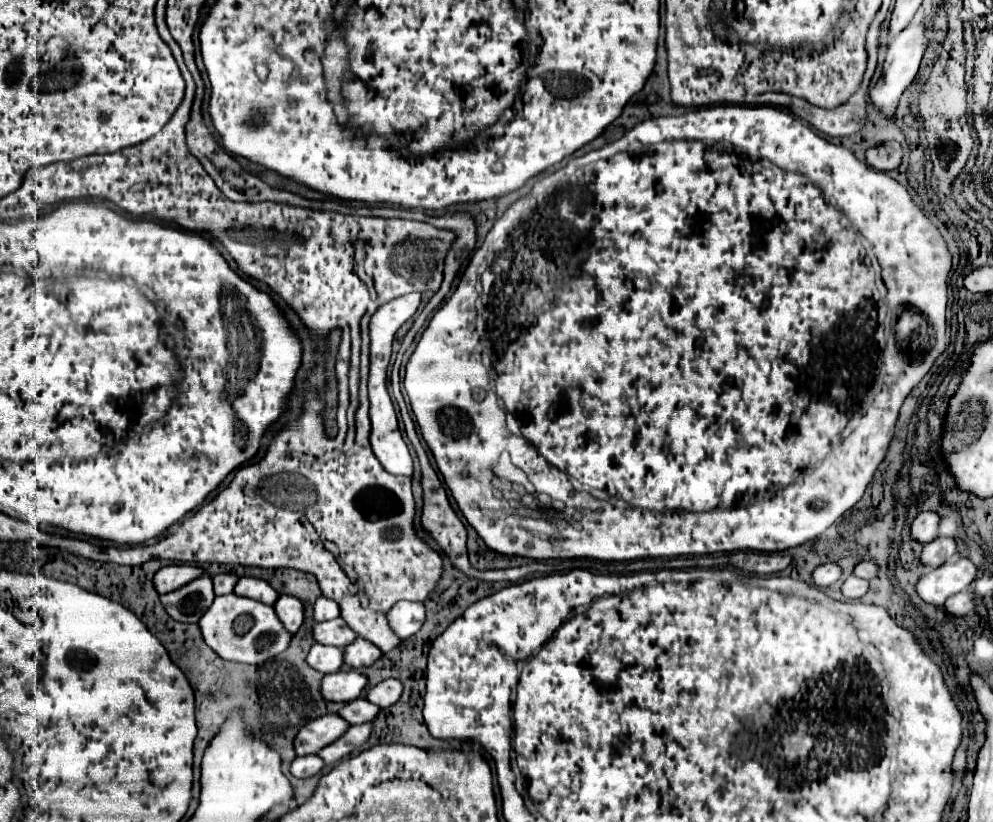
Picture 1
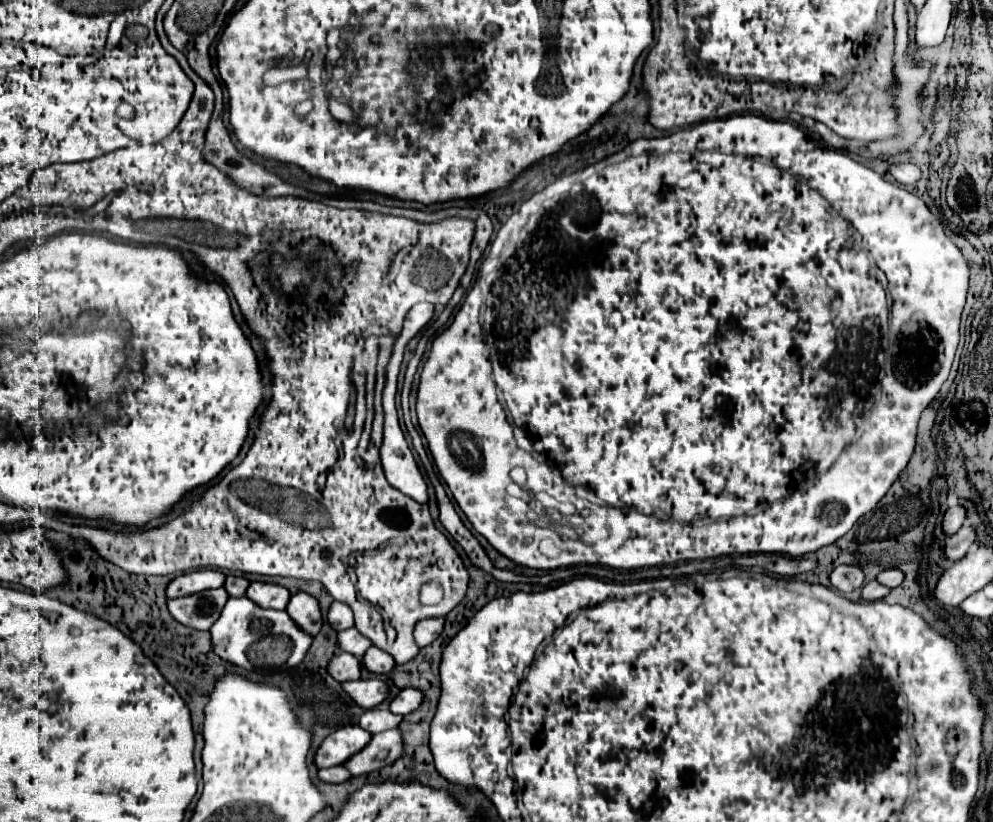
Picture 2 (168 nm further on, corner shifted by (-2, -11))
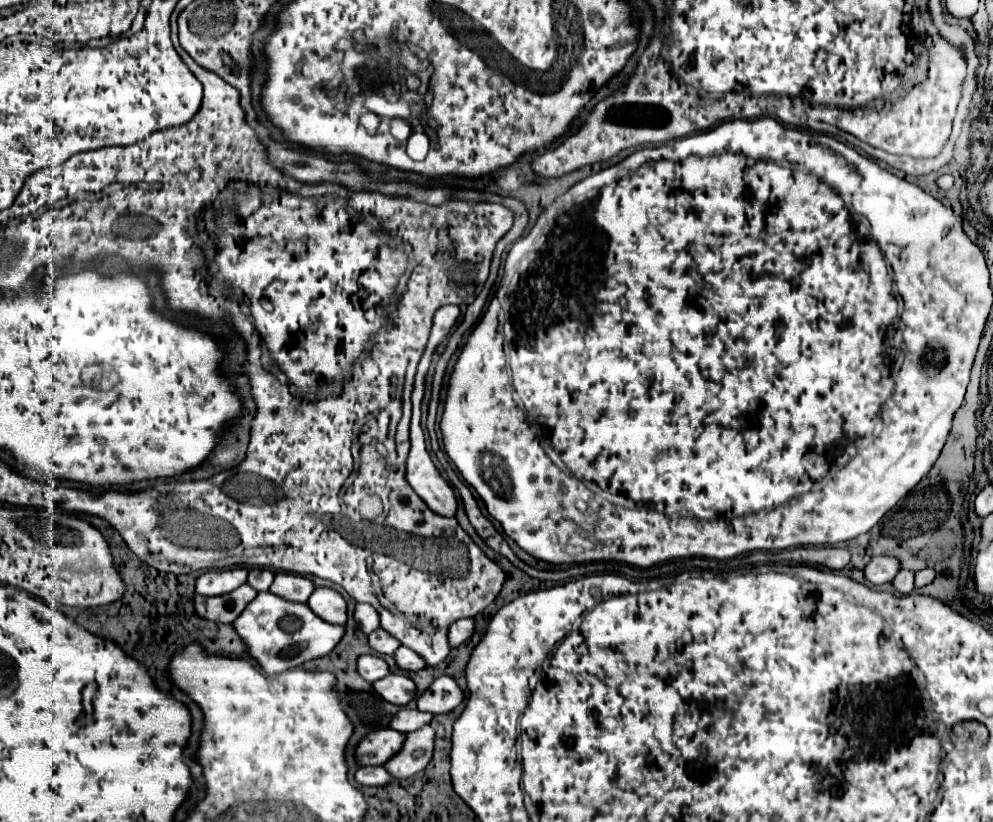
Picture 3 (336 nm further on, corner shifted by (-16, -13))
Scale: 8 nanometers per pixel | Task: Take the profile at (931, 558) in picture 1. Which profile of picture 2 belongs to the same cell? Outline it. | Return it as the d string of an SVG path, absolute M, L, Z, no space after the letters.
M964 524L956 534L952 534L948 540L946 540L946 546L944 546L944 558L950 560L950 562L956 562L960 560L968 548L974 544L974 530L972 526Z

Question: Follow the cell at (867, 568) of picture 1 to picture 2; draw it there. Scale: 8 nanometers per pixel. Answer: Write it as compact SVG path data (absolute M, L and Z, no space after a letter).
M882 570L876 580L882 584L882 586L888 586L888 588L896 588L902 584L904 580L904 574L900 570Z

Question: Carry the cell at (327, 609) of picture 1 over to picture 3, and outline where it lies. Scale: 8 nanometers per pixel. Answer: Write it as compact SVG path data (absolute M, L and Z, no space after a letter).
M358 604L354 610L354 618L360 624L364 634L370 634L370 632L380 628L380 616L370 604Z

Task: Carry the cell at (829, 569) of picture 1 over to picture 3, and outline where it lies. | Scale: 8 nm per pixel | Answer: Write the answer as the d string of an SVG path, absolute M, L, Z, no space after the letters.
M876 556L866 566L866 578L872 584L884 584L894 580L894 576L900 572L900 558L896 556Z

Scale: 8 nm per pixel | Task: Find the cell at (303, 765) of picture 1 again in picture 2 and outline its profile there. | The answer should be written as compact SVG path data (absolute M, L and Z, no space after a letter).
M334 766L334 768L320 768L318 770L318 778L322 782L344 782L344 780L350 778L350 774L342 766Z

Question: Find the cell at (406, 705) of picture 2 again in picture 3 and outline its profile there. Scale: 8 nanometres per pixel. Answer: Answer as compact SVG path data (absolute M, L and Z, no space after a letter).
M452 676L436 678L430 688L418 698L418 710L446 714L452 712L464 700L464 692Z

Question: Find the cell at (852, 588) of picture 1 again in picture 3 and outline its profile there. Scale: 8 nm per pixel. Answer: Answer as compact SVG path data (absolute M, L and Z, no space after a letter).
M900 570L898 576L894 578L894 586L896 590L900 590L902 594L910 594L914 590L914 572L910 570Z

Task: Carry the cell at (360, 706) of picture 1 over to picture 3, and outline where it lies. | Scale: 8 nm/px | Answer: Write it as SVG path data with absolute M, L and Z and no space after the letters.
M402 708L390 722L390 728L398 730L398 732L414 732L426 724L430 724L430 720L434 718L434 714L430 712L420 712L420 710L408 710L408 708Z

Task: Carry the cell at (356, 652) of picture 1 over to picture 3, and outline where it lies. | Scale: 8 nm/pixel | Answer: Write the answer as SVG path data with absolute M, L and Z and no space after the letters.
M400 646L400 648L396 650L394 658L396 658L398 666L400 666L402 670L408 670L408 672L410 672L410 670L422 670L422 668L426 668L424 658L418 656L414 650L410 650L410 648L406 648L406 646Z

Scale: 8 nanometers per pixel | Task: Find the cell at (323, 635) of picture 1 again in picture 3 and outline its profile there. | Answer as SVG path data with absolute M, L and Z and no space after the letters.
M378 628L376 632L372 632L370 636L368 636L368 644L370 644L370 648L374 650L374 652L378 652L378 654L394 654L396 650L398 650L398 646L400 646L400 640L396 640L392 634L388 634L386 630L382 630L382 628Z

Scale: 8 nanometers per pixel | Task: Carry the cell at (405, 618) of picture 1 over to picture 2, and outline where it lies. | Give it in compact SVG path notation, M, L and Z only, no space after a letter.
M424 618L424 620L416 622L414 642L420 648L428 646L430 642L434 642L434 638L438 638L438 634L442 632L442 626L444 626L444 618Z

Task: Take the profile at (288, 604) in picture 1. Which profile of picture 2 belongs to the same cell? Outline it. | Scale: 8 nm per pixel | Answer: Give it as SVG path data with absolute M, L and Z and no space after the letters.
M294 594L288 602L286 612L290 618L296 622L300 630L304 630L310 636L316 636L320 626L322 626L322 616L320 616L320 606L310 594Z

